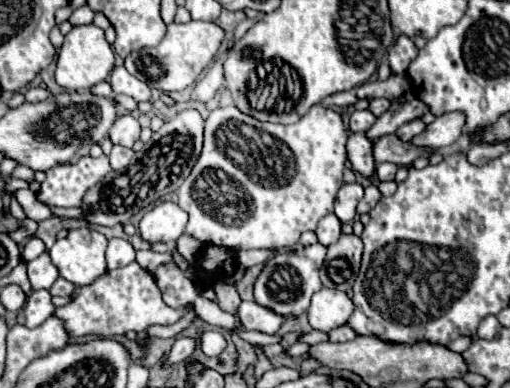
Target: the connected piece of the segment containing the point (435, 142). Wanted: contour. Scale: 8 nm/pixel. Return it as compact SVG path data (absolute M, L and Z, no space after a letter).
M447 112L439 116L433 124L429 124L419 138L413 138L411 142L415 146L429 146L433 150L451 146L465 130L465 114L463 112Z

